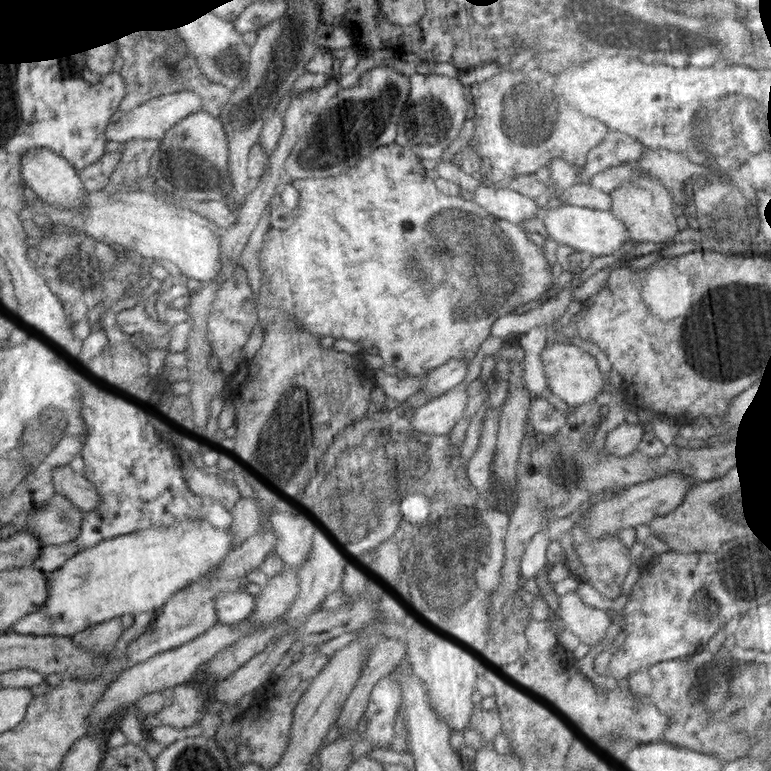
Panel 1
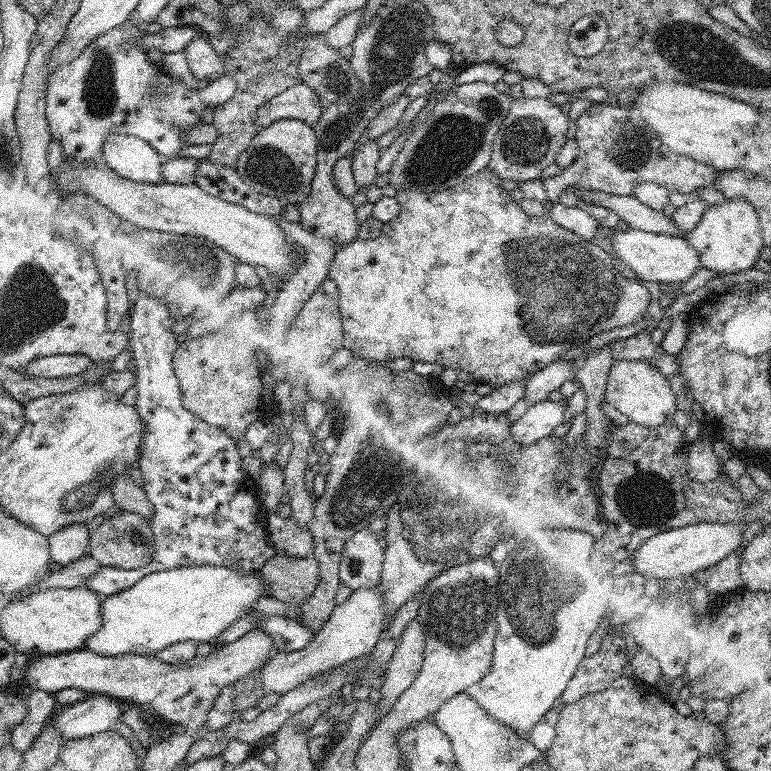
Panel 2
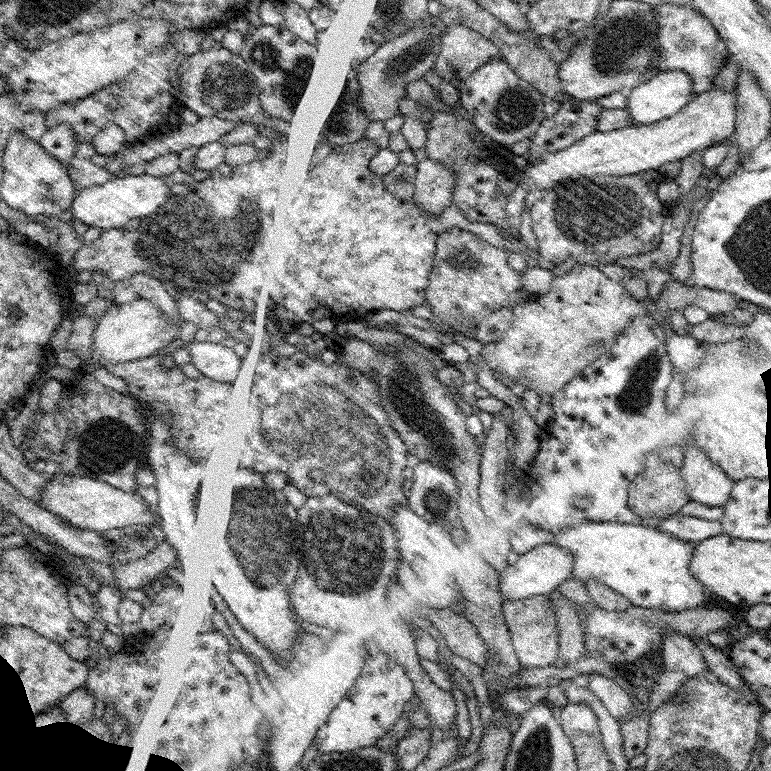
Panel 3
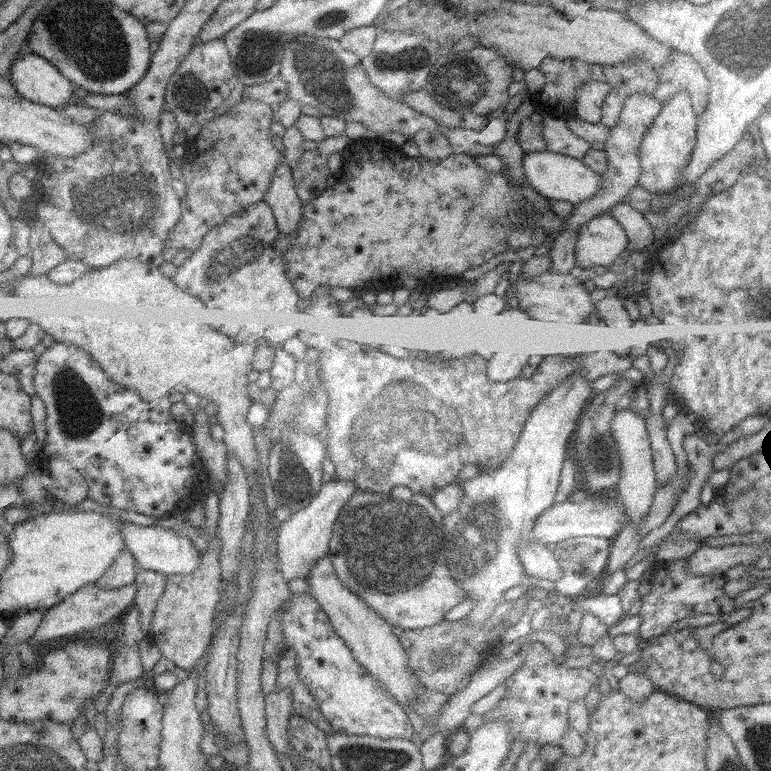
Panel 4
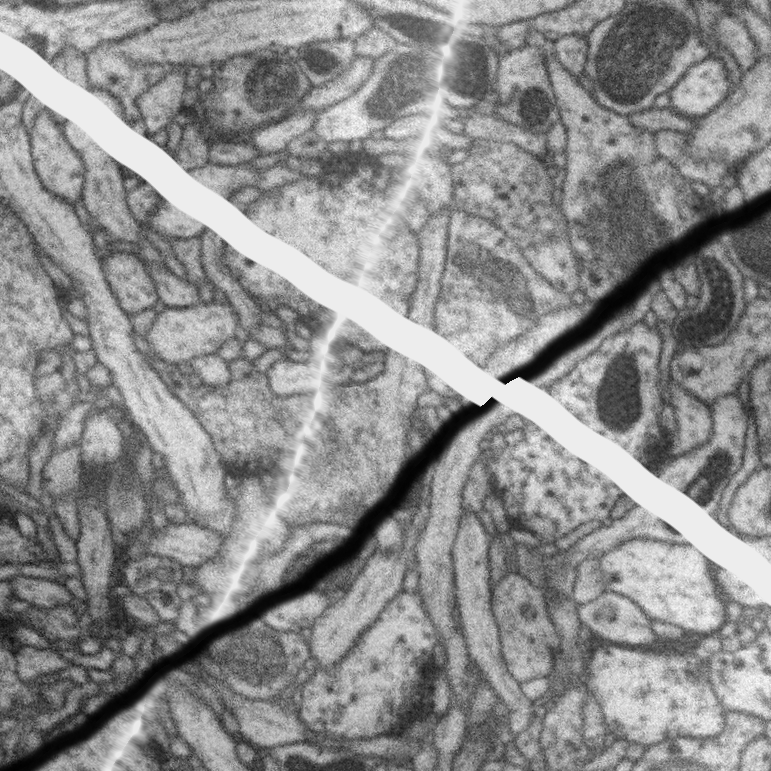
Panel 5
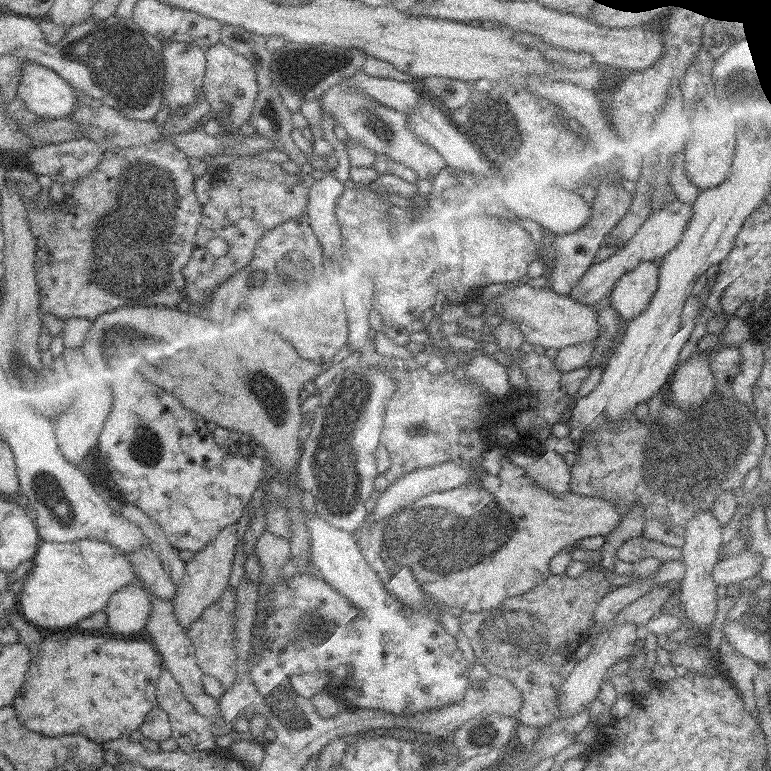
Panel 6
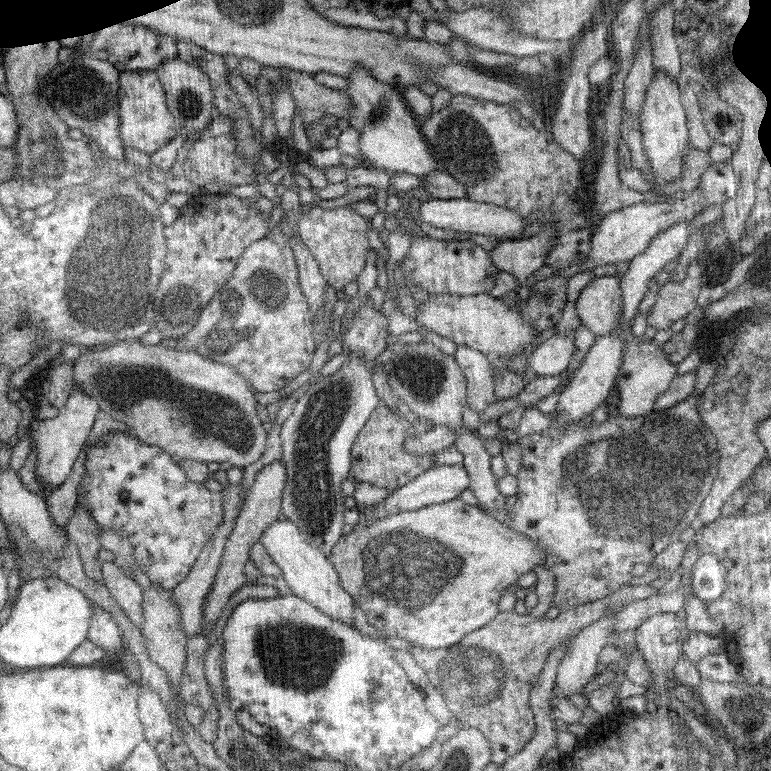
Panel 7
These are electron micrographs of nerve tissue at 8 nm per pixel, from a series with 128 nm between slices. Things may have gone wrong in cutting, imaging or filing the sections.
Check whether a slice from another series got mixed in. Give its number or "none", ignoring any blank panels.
none

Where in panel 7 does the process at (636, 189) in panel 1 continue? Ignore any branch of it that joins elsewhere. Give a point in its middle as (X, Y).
(662, 120)

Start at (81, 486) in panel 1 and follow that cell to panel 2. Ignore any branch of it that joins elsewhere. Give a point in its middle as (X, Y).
(132, 499)

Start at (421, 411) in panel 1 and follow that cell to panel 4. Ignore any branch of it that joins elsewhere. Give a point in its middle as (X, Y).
(512, 359)

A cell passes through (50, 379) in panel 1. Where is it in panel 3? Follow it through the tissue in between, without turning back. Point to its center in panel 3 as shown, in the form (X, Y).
(747, 434)

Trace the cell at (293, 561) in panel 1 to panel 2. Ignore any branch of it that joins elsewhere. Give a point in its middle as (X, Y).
(361, 564)

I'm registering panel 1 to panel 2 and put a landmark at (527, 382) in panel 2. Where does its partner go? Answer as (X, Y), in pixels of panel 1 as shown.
(444, 360)

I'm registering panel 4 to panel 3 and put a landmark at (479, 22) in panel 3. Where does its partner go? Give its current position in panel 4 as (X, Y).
(229, 13)

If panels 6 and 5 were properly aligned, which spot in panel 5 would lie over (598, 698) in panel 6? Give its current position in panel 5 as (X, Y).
(167, 714)

